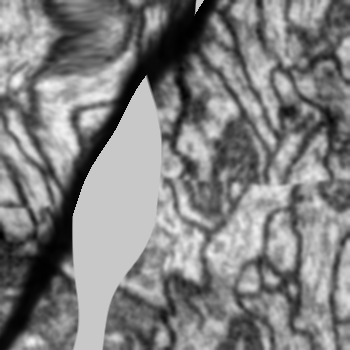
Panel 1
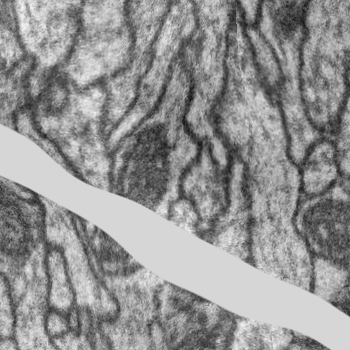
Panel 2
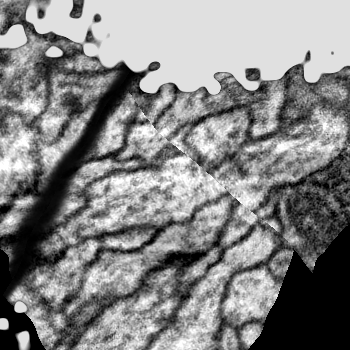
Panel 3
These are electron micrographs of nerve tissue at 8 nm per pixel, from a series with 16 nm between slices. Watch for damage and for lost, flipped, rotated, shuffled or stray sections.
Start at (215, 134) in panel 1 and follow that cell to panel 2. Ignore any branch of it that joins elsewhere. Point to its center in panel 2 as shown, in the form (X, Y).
(150, 161)

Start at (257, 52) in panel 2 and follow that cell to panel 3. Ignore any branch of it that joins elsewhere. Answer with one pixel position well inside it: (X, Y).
(130, 239)

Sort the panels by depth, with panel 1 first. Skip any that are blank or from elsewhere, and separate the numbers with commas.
1, 3, 2

